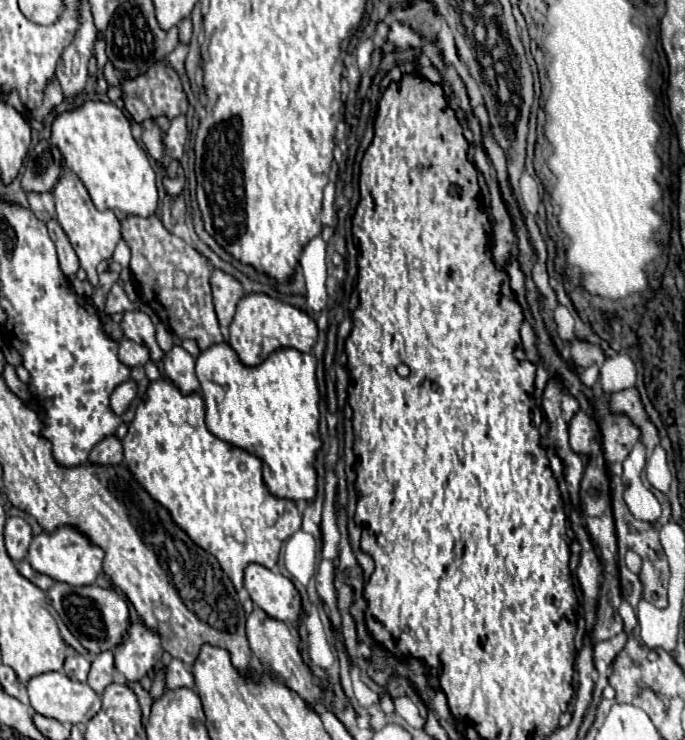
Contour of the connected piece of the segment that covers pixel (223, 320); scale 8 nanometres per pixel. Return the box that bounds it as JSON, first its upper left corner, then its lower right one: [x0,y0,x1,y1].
[209,269,243,335]

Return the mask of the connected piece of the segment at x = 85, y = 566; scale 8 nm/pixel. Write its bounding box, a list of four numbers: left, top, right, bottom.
[29,525,103,585]

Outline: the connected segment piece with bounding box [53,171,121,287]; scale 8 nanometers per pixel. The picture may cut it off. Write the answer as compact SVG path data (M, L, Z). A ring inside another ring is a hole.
M71 171L61 175L61 179L57 181L57 185L53 189L53 197L55 197L55 207L57 207L57 219L63 227L63 231L67 233L67 237L79 257L81 267L87 271L87 279L93 283L93 287L97 287L97 265L101 261L111 259L111 255L121 239L121 223L113 209L107 209L107 211L95 209L85 185Z

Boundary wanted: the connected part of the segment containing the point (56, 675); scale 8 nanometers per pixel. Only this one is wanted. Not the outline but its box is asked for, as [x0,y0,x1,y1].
[27,671,101,723]

